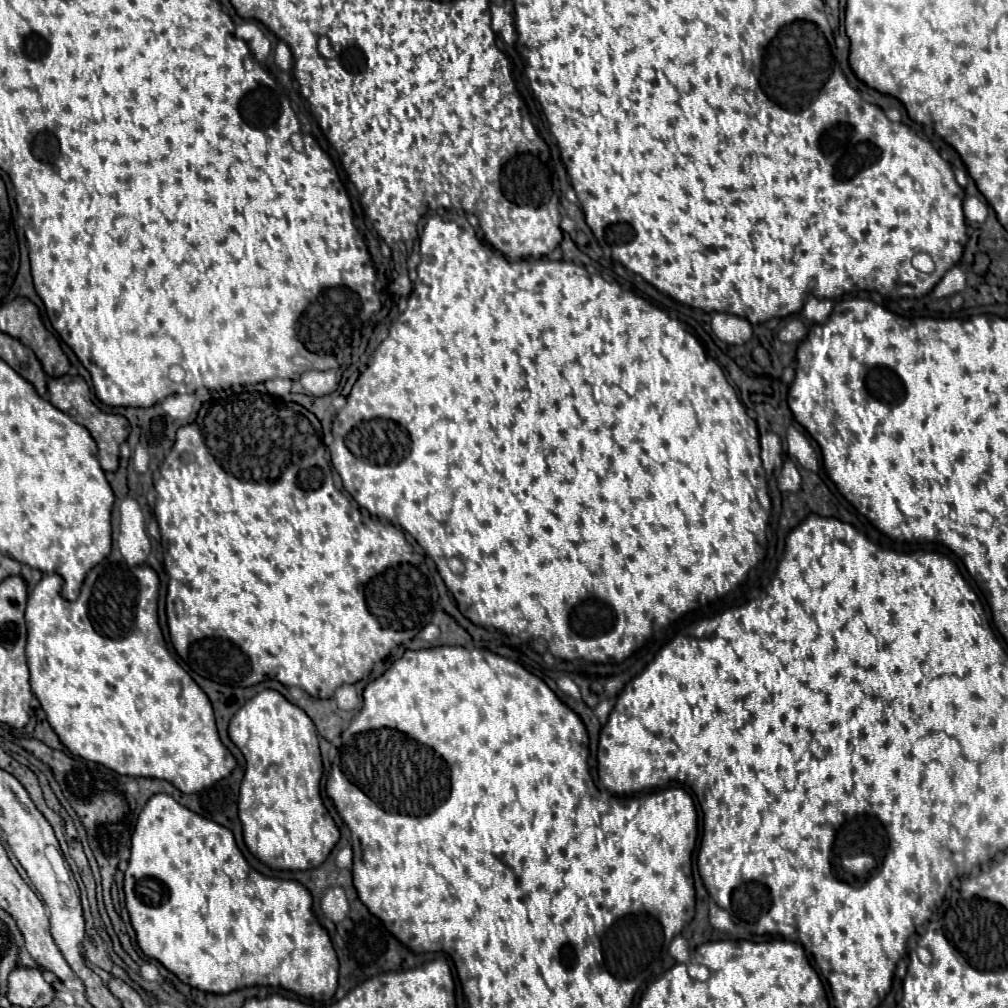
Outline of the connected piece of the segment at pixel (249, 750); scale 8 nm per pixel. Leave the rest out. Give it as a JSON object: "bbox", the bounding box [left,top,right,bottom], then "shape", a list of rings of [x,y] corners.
{"bbox":[229,689,341,869],"shape":[[[265,689],[233,715],[229,737],[247,761],[239,793],[239,819],[249,851],[275,869],[319,867],[341,833],[321,797],[323,761],[315,723],[279,691]]]}

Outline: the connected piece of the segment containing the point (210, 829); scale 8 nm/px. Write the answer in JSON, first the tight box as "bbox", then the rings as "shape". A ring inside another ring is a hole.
{"bbox":[125,793,339,1003],"shape":[[[167,793],[153,795],[145,803],[143,811],[139,813],[139,819],[137,819],[137,825],[135,825],[135,831],[131,837],[131,859],[129,859],[129,867],[125,871],[125,899],[127,899],[127,911],[131,917],[131,925],[137,933],[137,941],[139,941],[139,947],[143,949],[143,953],[151,959],[157,959],[163,967],[167,967],[171,973],[175,973],[183,983],[189,983],[191,987],[197,987],[197,989],[209,991],[209,993],[229,993],[229,991],[251,987],[251,985],[273,985],[273,987],[289,989],[303,997],[313,997],[313,1001],[319,1001],[319,1003],[329,1001],[335,995],[337,977],[339,977],[339,961],[337,961],[337,953],[333,949],[329,933],[321,927],[321,923],[317,921],[317,917],[313,913],[313,897],[311,897],[309,889],[305,885],[301,885],[299,881],[265,877],[259,871],[255,871],[245,861],[243,853],[235,845],[233,833],[227,827],[189,811],[187,807],[179,805]]]}

